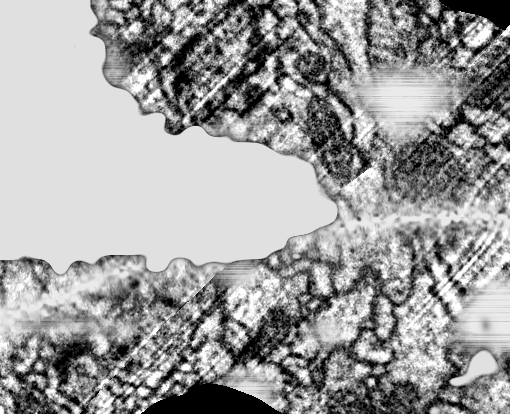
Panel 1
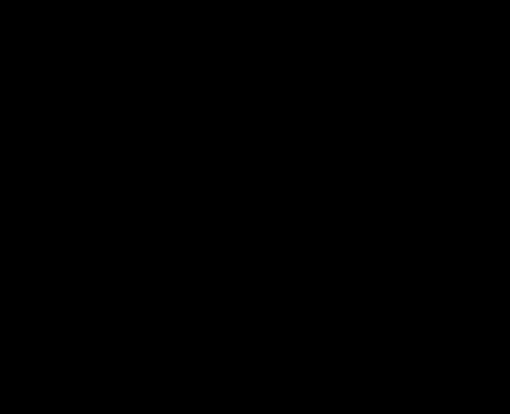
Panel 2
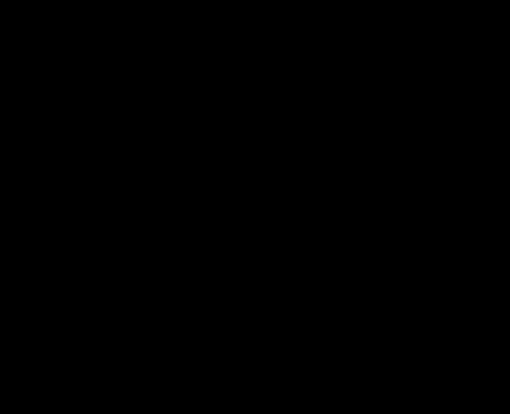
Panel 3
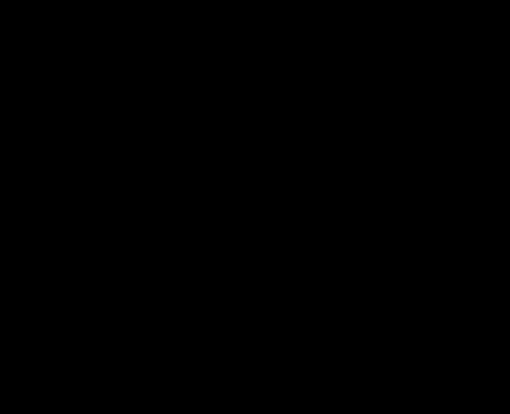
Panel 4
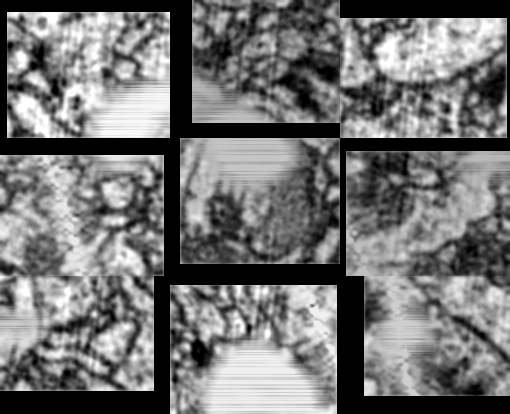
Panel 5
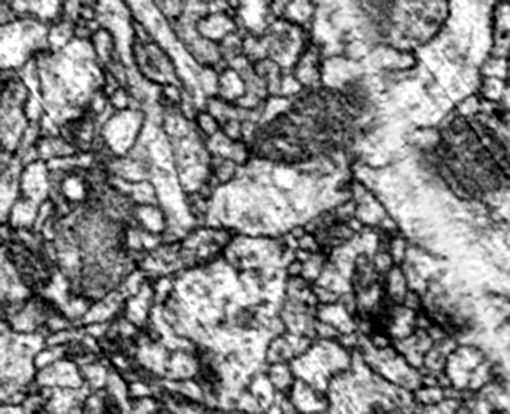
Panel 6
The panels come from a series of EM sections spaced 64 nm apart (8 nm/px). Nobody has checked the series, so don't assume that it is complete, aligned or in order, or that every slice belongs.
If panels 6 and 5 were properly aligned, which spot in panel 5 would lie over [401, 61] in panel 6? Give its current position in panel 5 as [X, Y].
[423, 180]

